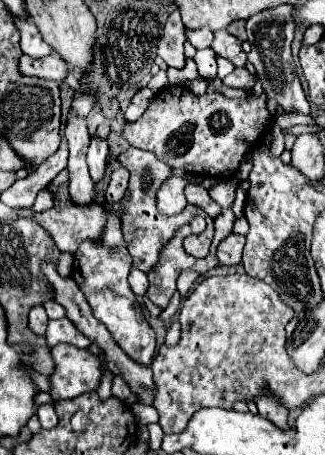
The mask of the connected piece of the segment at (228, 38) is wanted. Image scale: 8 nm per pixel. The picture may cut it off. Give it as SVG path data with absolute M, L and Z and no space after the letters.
M218 30L214 32L214 44L220 44L220 56L224 56L226 60L230 60L236 66L244 66L246 64L246 52L242 50L242 42L228 34L226 30Z

